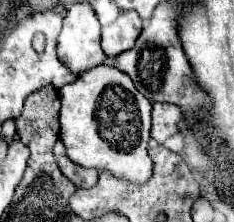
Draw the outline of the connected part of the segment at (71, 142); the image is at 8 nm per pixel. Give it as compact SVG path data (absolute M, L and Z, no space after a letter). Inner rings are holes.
M99 65L81 73L75 83L59 89L61 97L61 141L67 147L67 157L89 169L109 169L115 177L131 183L147 183L153 173L149 157L151 139L151 101L143 97L127 73ZM109 129L109 139L107 139Z

